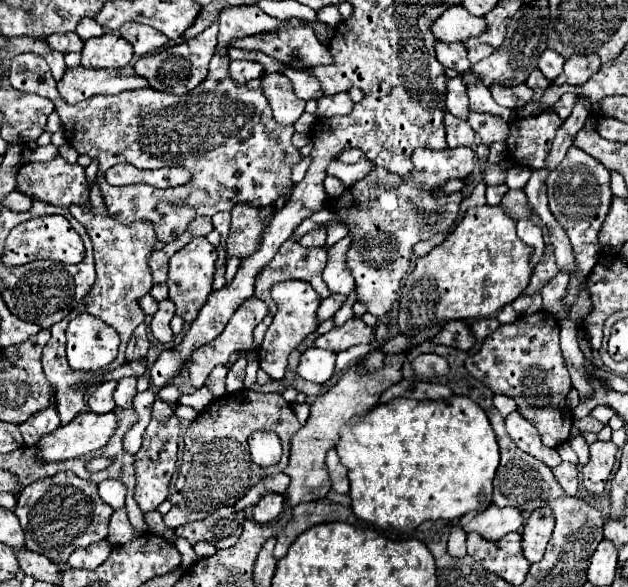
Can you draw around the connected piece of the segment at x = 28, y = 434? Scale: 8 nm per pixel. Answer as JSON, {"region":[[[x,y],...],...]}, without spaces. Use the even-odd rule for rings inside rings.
{"region":[[[54,402],[50,408],[34,414],[34,416],[30,416],[30,420],[22,422],[20,432],[22,432],[24,444],[34,446],[42,436],[54,432],[58,426],[60,426],[60,416],[58,416],[56,402]]]}

